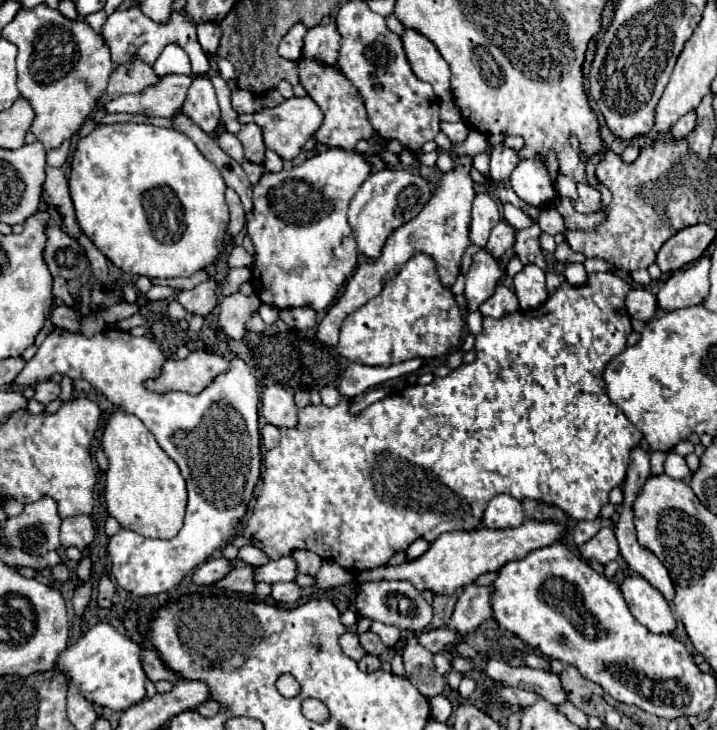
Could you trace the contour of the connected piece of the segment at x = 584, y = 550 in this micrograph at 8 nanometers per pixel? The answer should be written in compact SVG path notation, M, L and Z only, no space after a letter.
M614 526L612 528L602 528L592 540L588 540L578 550L580 550L580 556L594 558L600 564L606 564L610 560L616 560L616 556L618 556L618 544L616 544Z

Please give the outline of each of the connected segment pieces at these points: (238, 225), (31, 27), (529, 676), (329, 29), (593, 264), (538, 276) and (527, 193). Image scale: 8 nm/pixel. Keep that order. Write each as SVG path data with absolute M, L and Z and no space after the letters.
M232 188L226 190L226 202L228 202L228 208L230 208L230 228L228 228L228 232L236 236L246 224L246 212L242 208L240 196Z
M46 4L20 8L14 20L4 26L2 38L18 48L18 90L36 114L30 128L32 134L46 150L60 148L62 142L82 128L106 92L112 60L108 48L104 48L104 40L100 40L100 34L86 20L68 20Z
M490 660L486 666L486 672L498 684L536 692L538 696L550 700L552 704L564 704L568 700L568 694L562 688L558 674L554 674L554 672L534 670L528 666L514 668L514 666L508 666L506 662L498 662L498 660Z
M334 20L320 22L312 28L308 28L308 34L304 36L304 56L316 56L324 64L336 66L338 60L338 48L340 48L340 32L336 28Z
M596 258L594 260L586 260L584 266L586 266L588 274L594 274L594 272L614 272L614 266L608 264L606 260L596 260Z
M526 264L514 276L514 292L520 300L520 308L540 308L540 304L544 304L544 300L548 298L544 270L540 270L536 264Z
M524 160L516 166L510 176L510 186L524 202L534 206L548 206L556 198L554 184L546 172L546 164L538 164L534 160Z

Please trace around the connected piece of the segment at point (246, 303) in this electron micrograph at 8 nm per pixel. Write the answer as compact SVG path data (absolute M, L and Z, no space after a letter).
M234 292L230 296L222 296L220 314L218 314L220 330L232 340L242 340L244 332L246 332L244 322L258 308L260 308L260 300L256 296L250 298L240 292Z

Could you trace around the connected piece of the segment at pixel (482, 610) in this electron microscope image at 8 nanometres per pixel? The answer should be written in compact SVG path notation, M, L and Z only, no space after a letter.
M470 584L458 598L448 628L458 632L472 632L488 618L492 618L492 588Z

